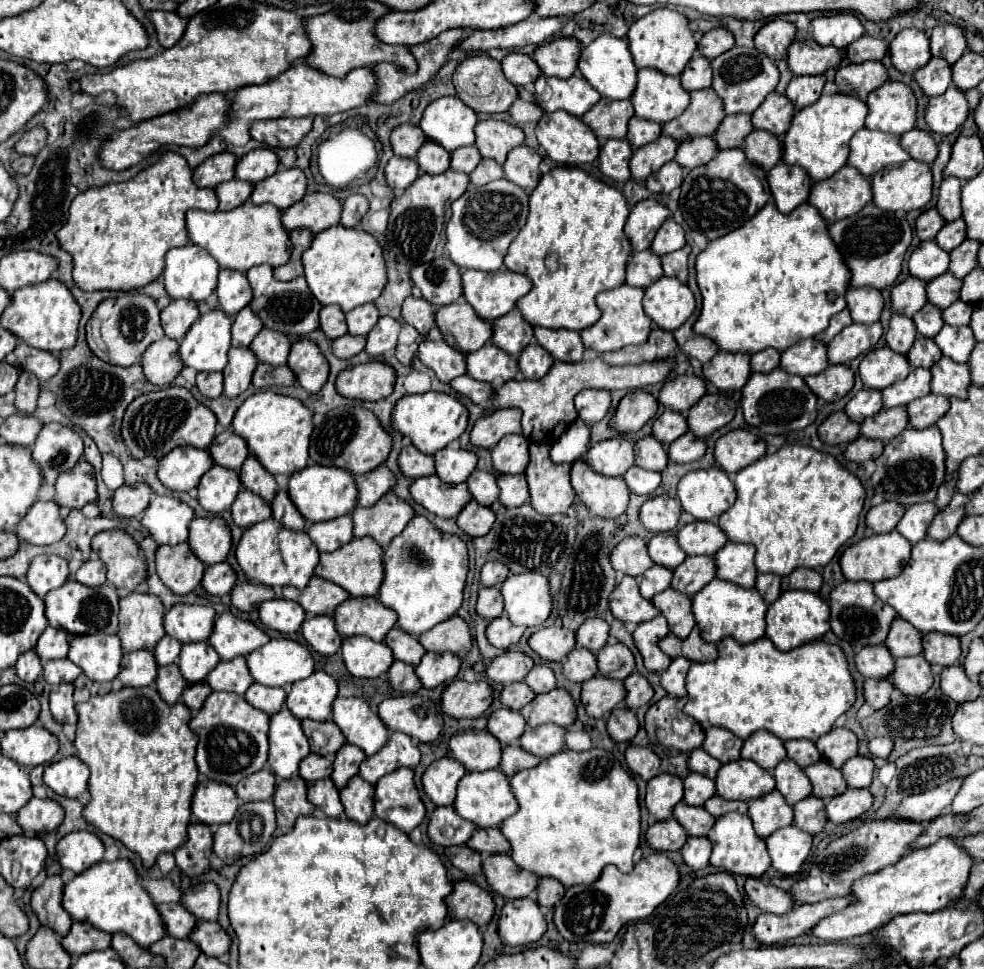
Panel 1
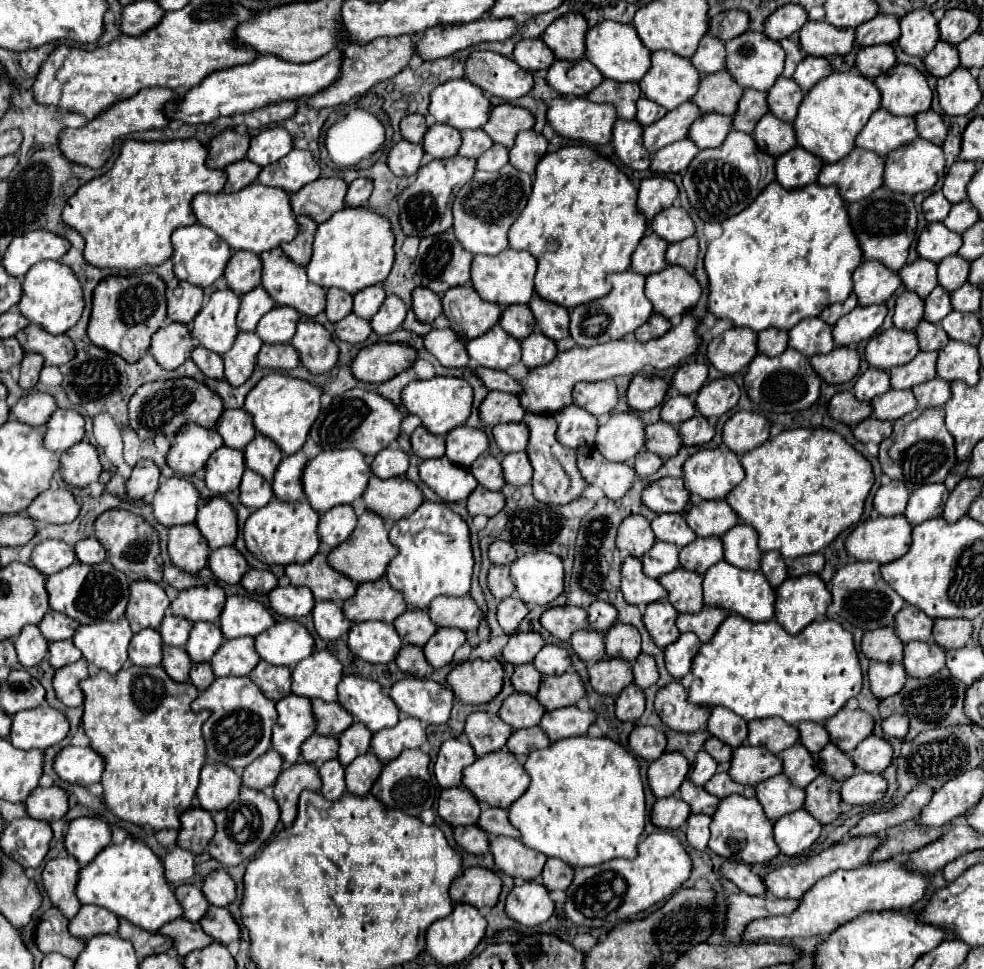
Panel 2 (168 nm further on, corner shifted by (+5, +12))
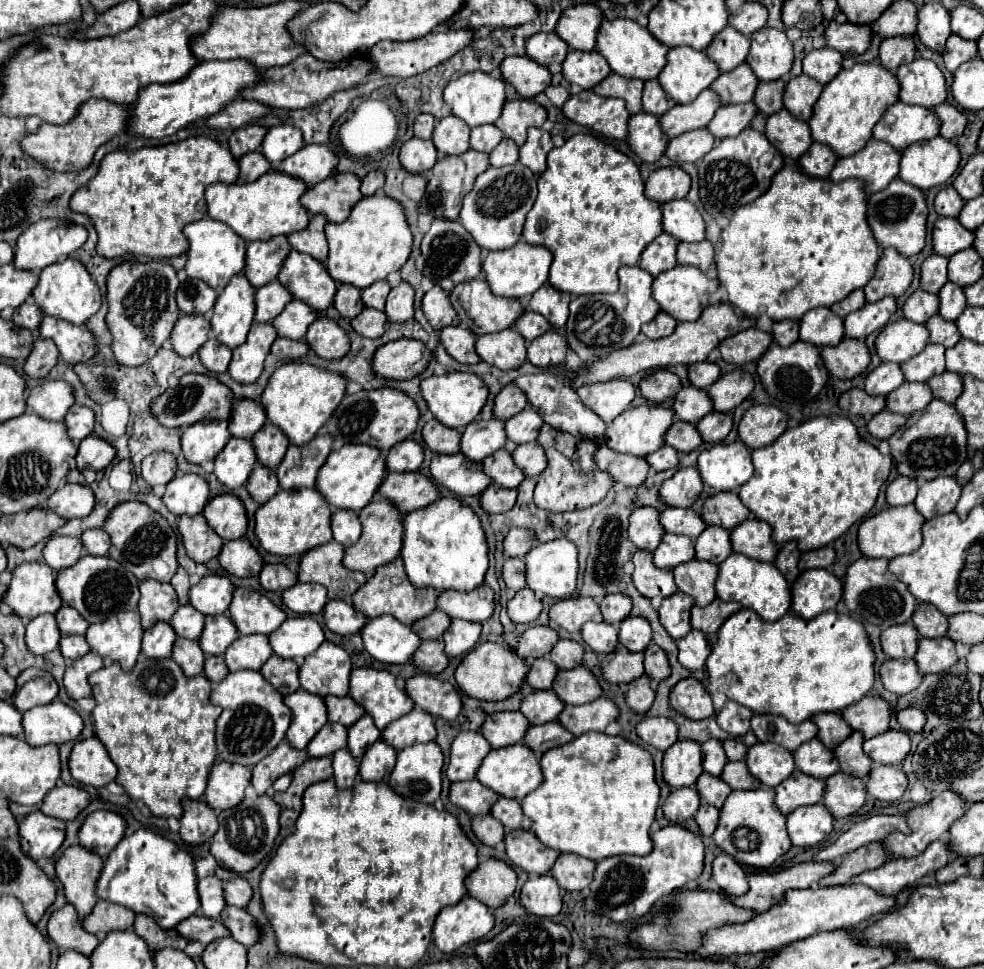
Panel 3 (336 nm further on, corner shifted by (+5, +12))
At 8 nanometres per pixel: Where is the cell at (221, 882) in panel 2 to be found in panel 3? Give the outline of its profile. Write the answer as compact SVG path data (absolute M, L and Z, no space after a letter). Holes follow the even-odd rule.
M242 876L224 882L224 894L226 894L226 902L238 908L246 908L248 902L252 900L252 888L248 880L244 880Z

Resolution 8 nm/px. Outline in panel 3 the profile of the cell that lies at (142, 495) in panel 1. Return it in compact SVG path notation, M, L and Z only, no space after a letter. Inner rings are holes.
M156 452L142 462L142 478L150 486L168 484L176 474L176 456L170 452Z

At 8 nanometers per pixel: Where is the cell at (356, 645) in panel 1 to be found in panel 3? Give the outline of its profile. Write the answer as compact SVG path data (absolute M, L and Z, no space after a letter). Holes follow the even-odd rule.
M392 616L368 620L362 628L364 646L372 658L384 664L406 664L422 644L418 634Z

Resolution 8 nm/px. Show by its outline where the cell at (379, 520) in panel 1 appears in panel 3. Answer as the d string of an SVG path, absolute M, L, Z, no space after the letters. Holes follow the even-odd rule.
M392 472L384 478L378 494L390 498L402 514L424 508L440 498L434 482L422 472Z

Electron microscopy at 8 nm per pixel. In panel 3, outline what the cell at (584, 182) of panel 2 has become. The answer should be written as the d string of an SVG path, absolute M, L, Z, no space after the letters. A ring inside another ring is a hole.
M576 134L562 148L548 154L548 170L538 178L538 198L526 216L522 236L530 244L540 244L554 254L548 282L572 296L616 292L618 268L624 264L636 266L642 250L664 232L660 202L644 194L644 180L636 162L602 138L592 134Z

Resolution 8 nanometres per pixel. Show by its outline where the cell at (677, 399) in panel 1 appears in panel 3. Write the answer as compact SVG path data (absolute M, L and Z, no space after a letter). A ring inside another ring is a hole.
M698 362L688 368L688 376L692 386L706 390L716 382L716 378L720 378L720 368L712 362Z

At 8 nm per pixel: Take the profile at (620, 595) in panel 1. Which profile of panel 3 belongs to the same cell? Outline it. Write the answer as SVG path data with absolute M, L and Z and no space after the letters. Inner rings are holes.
M636 550L634 558L632 558L636 570L632 574L634 578L634 586L638 588L638 592L646 598L654 598L654 596L672 596L674 592L678 592L672 570L660 570L654 566L652 562L652 554L644 552L644 550Z

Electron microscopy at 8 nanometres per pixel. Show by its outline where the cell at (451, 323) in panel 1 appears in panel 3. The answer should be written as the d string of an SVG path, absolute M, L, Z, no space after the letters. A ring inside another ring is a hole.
M482 278L460 282L450 292L450 298L458 312L464 310L470 316L466 320L476 336L510 328L524 314L524 306L518 298L492 294L486 280Z

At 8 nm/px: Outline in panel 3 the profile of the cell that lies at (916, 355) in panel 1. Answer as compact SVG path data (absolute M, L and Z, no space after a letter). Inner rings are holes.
M938 314L932 316L926 322L926 328L930 330L930 342L932 344L942 344L944 348L952 348L960 342L960 332L956 332L956 324L940 318Z

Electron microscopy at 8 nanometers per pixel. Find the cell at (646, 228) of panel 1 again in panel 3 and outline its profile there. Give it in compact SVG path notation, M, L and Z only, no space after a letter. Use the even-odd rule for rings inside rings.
M680 166L658 168L646 180L646 196L660 204L676 198L684 198L690 190L690 176Z

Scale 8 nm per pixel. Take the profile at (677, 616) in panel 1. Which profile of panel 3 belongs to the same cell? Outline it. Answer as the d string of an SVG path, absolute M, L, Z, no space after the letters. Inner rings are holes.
M690 560L690 562L674 568L674 578L676 578L678 590L690 594L698 606L708 606L716 598L716 572L718 572L718 566L708 564L708 560L704 560L704 562L702 560Z

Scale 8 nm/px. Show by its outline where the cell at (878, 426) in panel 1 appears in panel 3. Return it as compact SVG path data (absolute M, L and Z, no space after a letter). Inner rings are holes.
M904 382L900 388L888 394L886 408L898 414L914 414L918 410L924 410L932 402L932 390L922 382L922 384L912 384Z

